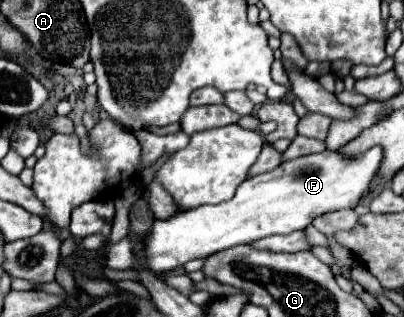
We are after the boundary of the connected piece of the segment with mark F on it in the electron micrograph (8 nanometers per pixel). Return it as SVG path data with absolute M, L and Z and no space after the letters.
M373 146L361 156L345 156L331 150L301 156L279 164L273 172L245 180L227 202L205 204L201 208L177 212L167 220L155 220L143 246L149 268L157 274L171 272L189 260L207 258L213 252L237 244L251 244L265 236L303 230L321 214L355 208L369 194L371 182L379 174L381 160L381 146Z

